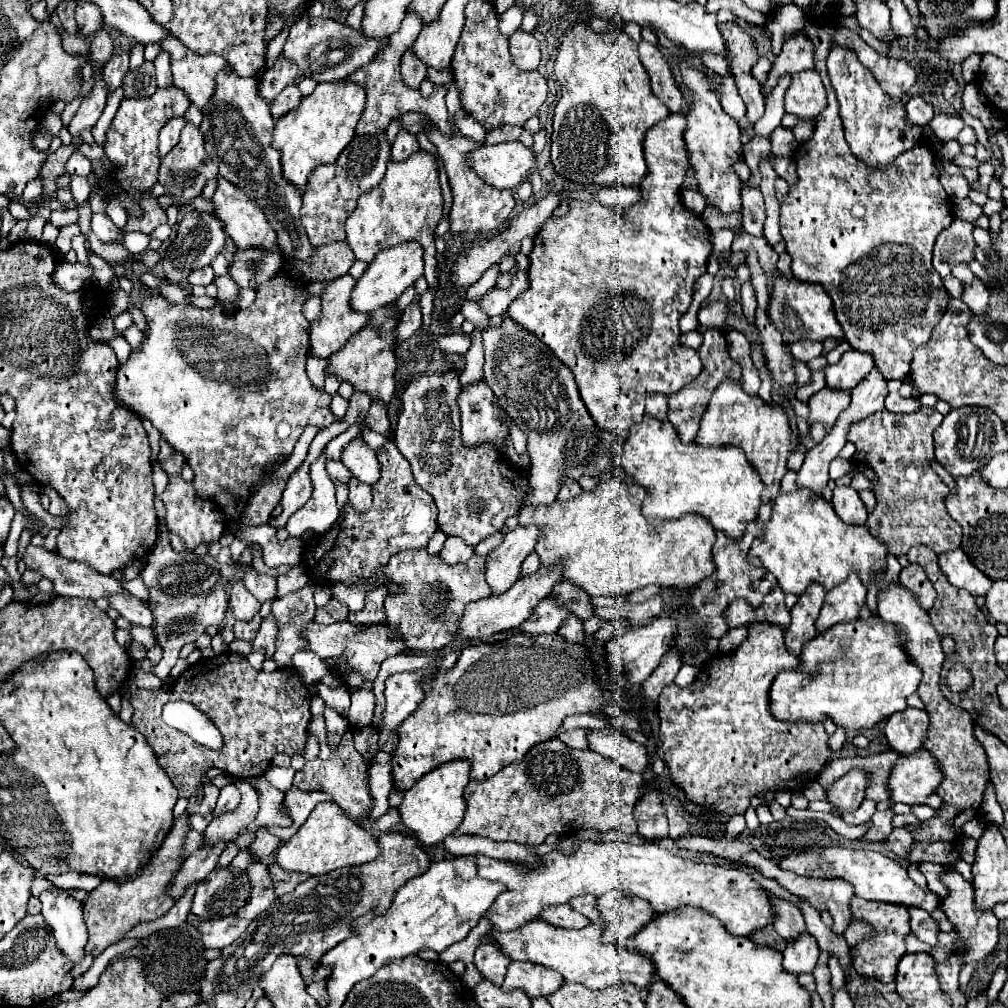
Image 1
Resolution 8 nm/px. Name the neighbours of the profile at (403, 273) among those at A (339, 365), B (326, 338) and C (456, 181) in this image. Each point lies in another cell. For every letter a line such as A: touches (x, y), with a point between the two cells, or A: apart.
A: touches (380, 307)
B: touches (350, 304)
C: apart

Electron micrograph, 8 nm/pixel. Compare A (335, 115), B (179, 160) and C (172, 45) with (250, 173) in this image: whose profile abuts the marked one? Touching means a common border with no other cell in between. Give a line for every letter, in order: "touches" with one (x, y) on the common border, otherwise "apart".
A: touches (280, 162)
B: touches (206, 151)
C: touches (214, 86)

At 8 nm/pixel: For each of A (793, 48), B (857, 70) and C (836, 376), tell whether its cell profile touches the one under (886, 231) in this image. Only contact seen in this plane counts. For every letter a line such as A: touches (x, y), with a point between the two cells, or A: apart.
A: touches (813, 46)
B: touches (862, 159)
C: touches (868, 353)

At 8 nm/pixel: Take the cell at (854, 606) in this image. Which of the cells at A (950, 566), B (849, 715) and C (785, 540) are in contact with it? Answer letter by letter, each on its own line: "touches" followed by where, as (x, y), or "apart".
A: apart
B: touches (838, 623)
C: touches (846, 579)

